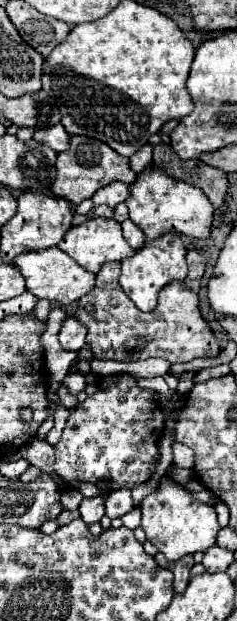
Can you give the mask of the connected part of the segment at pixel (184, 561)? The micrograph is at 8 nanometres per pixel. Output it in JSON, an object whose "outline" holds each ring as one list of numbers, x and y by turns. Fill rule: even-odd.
{"outline":[[158,552,154,558,156,558,156,562,158,562,162,568,168,568,168,570,174,574,174,592,184,592,184,590,186,590,186,584,188,584,188,580,190,580,190,568,194,566,192,556,188,554,188,556,180,558,180,560,176,560,176,562,170,562,170,560,166,560,166,558]]}

